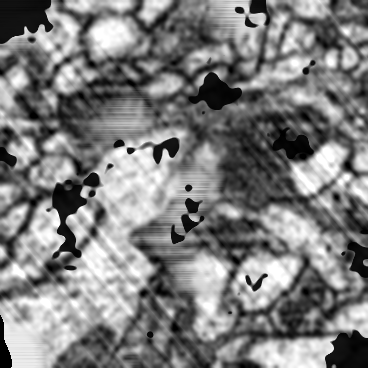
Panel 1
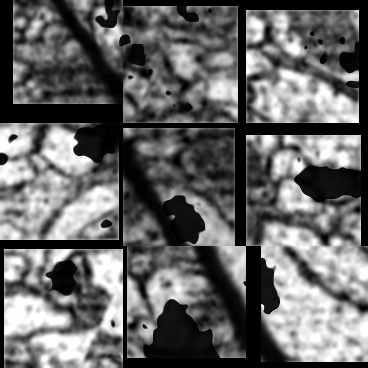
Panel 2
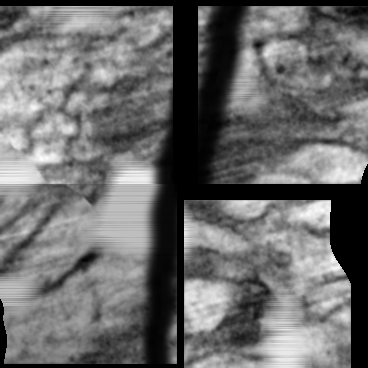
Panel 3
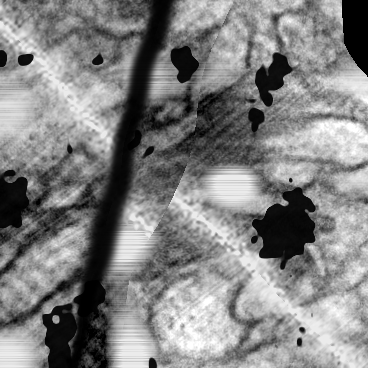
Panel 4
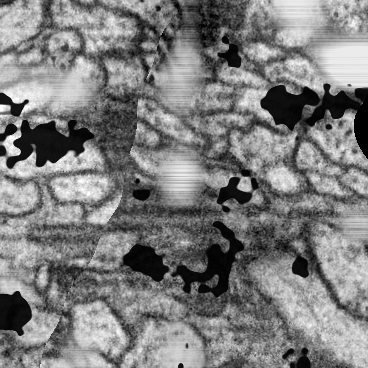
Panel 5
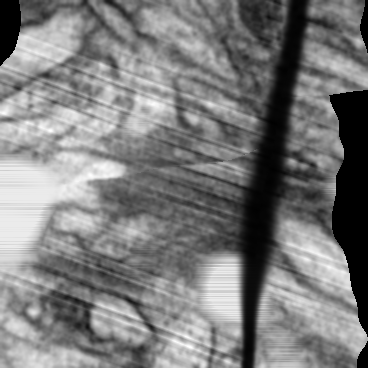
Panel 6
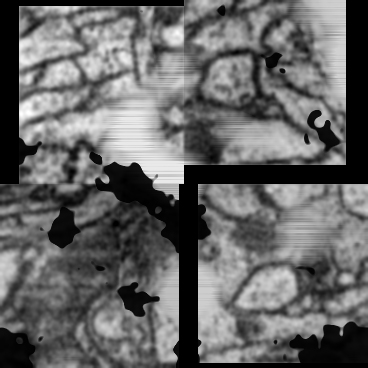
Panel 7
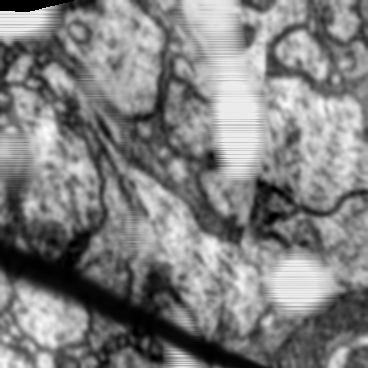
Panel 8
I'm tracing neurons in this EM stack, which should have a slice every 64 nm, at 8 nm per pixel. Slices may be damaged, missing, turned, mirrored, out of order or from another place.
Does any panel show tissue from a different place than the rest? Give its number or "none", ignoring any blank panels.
8

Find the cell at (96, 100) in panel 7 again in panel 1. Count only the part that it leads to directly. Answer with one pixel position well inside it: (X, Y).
(156, 3)

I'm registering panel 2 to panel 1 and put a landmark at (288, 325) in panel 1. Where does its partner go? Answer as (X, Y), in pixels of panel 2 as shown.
(92, 316)

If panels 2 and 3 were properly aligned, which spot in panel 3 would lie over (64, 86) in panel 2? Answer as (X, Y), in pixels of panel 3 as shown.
(313, 128)

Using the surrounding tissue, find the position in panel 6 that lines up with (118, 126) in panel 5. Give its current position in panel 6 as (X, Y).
(140, 147)

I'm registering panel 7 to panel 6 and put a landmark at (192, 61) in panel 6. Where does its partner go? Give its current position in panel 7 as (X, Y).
(198, 16)

